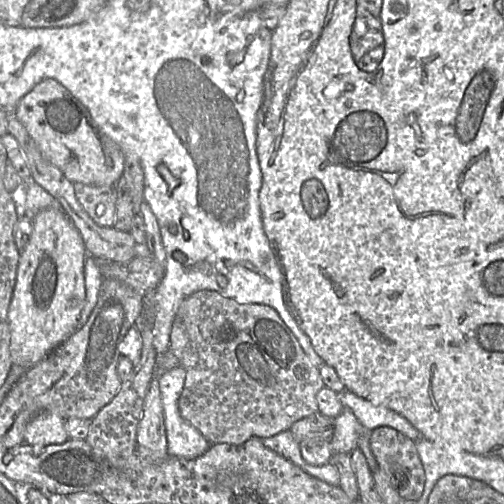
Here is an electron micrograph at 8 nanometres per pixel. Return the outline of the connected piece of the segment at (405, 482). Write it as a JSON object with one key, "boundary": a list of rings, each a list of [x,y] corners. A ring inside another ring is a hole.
{"boundary":[[[380,426],[371,431],[369,442],[379,468],[387,475],[399,495],[406,500],[418,501],[424,489],[425,472],[415,441],[394,428]]]}

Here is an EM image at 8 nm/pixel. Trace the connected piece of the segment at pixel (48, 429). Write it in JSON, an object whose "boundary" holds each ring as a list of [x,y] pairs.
{"boundary":[[[41,411],[27,424],[24,443],[44,447],[62,444],[70,439],[65,429],[65,419],[50,411]]]}

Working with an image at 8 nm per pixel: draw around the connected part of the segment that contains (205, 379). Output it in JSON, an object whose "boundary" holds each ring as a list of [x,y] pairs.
{"boundary":[[[200,290],[181,302],[176,318],[184,324],[189,337],[189,345],[181,360],[181,366],[186,371],[186,381],[178,402],[179,412],[183,419],[195,427],[211,444],[241,445],[251,438],[269,438],[288,431],[295,422],[318,411],[316,395],[324,387],[319,368],[311,363],[294,334],[271,306],[240,304],[231,298],[222,296],[218,292]]]}

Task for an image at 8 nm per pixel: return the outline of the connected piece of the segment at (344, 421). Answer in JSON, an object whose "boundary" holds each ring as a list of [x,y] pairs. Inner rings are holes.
{"boundary":[[[349,408],[334,418],[334,433],[330,440],[331,456],[349,453],[358,448],[358,440],[365,427],[357,420]]]}

